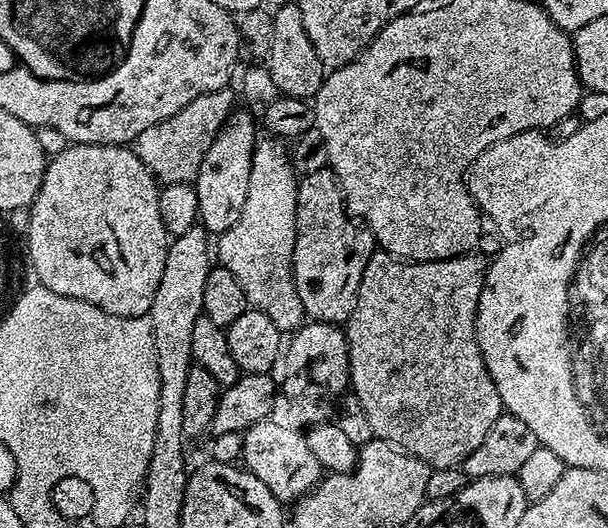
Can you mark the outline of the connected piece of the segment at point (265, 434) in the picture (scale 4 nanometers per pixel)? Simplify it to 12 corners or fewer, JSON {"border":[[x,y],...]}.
{"border":[[267,417],[244,431],[240,461],[282,504],[323,471],[304,433]]}

